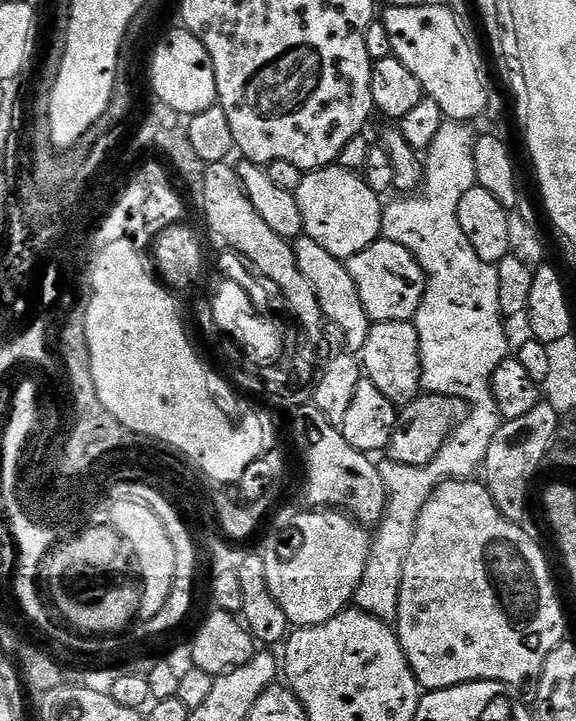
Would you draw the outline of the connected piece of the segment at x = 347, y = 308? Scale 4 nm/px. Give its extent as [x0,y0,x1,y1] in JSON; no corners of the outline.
[292,236,373,353]

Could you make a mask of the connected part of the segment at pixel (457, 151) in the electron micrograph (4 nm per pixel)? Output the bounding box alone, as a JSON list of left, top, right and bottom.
[354,119,510,622]

